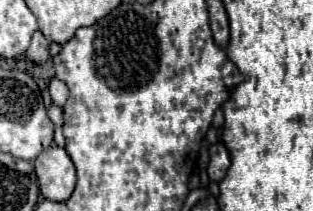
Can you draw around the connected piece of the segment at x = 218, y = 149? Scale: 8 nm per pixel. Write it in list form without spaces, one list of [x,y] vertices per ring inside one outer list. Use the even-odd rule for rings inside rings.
[[[219,142],[219,144],[215,144],[215,146],[209,148],[209,156],[211,156],[211,160],[209,160],[209,166],[207,166],[207,174],[209,174],[209,178],[213,182],[221,182],[225,178],[227,170],[229,170],[229,164],[231,164],[229,152]]]

